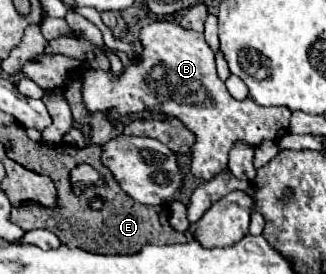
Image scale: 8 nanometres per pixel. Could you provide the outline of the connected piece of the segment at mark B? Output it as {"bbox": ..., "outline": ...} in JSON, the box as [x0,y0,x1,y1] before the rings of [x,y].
{"bbox":[82,20,290,180],"outline":[[[162,20],[162,22],[152,22],[152,24],[144,26],[140,32],[140,40],[144,46],[142,54],[140,54],[140,62],[128,66],[118,78],[112,78],[110,72],[100,72],[100,70],[98,72],[96,70],[82,72],[82,100],[90,112],[114,110],[116,114],[124,116],[124,114],[144,112],[144,110],[156,110],[156,112],[180,118],[196,134],[196,144],[194,144],[192,156],[190,156],[190,160],[192,160],[190,170],[194,176],[198,176],[202,180],[214,178],[228,164],[228,152],[234,142],[244,140],[256,148],[262,144],[262,140],[276,142],[288,132],[290,110],[278,108],[278,106],[272,106],[272,108],[258,106],[252,98],[238,102],[236,98],[230,96],[224,82],[216,76],[214,52],[206,44],[204,34],[184,30],[180,24]]]}

